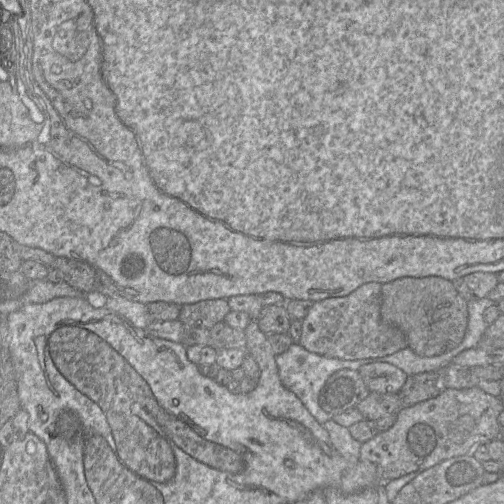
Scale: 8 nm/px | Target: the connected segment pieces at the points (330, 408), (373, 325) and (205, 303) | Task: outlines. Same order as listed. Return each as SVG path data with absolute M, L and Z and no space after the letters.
M342 369L332 374L320 391L319 404L331 416L356 407L369 394L360 373Z
M377 282L364 283L346 296L316 301L302 319L298 343L310 352L341 360L384 357L405 349L408 347L406 336L382 320L380 308L381 284Z
M227 299L202 300L181 306L177 319L185 327L211 329L216 323L222 322L229 311Z

